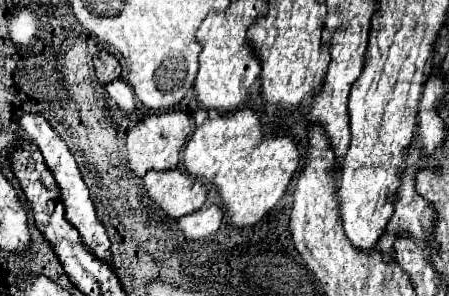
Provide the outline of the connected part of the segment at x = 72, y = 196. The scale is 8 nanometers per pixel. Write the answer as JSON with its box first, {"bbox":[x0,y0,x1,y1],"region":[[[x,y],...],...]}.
{"bbox":[19,112,111,262],"region":[[[31,112],[21,114],[21,116],[19,116],[19,126],[21,126],[21,130],[29,136],[29,140],[33,140],[33,142],[39,146],[39,150],[41,150],[41,154],[43,154],[43,158],[45,158],[45,164],[47,164],[47,168],[51,170],[51,174],[53,174],[53,178],[55,178],[55,182],[57,182],[57,186],[59,186],[59,190],[61,190],[61,202],[63,202],[63,206],[65,206],[65,216],[67,216],[67,220],[79,230],[83,244],[85,244],[97,258],[101,258],[101,260],[105,260],[105,262],[111,262],[109,236],[107,236],[105,228],[101,226],[101,222],[99,222],[97,216],[95,216],[95,206],[93,206],[93,202],[91,202],[91,198],[89,198],[89,190],[87,190],[87,186],[85,186],[85,182],[83,182],[83,178],[81,178],[81,172],[79,172],[79,168],[77,168],[77,162],[75,162],[75,158],[71,156],[67,144],[61,140],[61,136],[51,128],[51,124],[49,124],[41,114],[31,114]]]}

